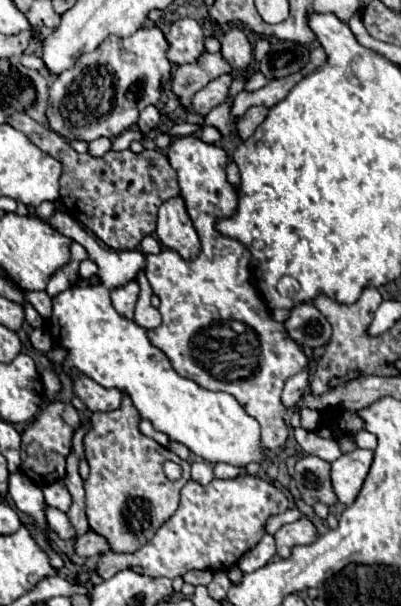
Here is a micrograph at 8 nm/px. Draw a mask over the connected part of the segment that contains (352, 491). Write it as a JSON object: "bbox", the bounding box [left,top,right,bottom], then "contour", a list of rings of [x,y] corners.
{"bbox":[332,448,372,506],"contour":[[[356,448],[348,454],[342,454],[336,462],[332,462],[332,486],[342,504],[350,506],[356,500],[362,482],[370,470],[372,458],[372,450]]]}

